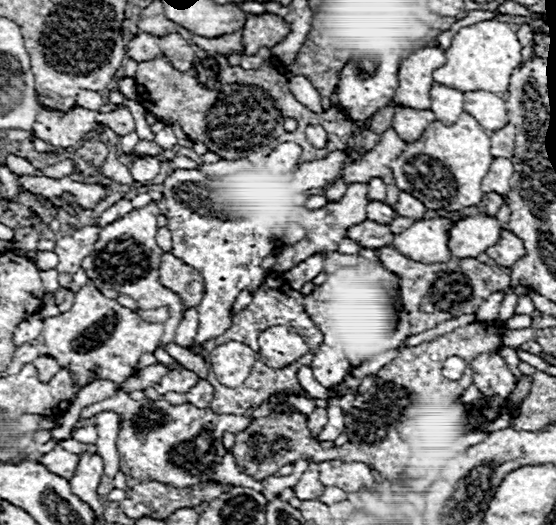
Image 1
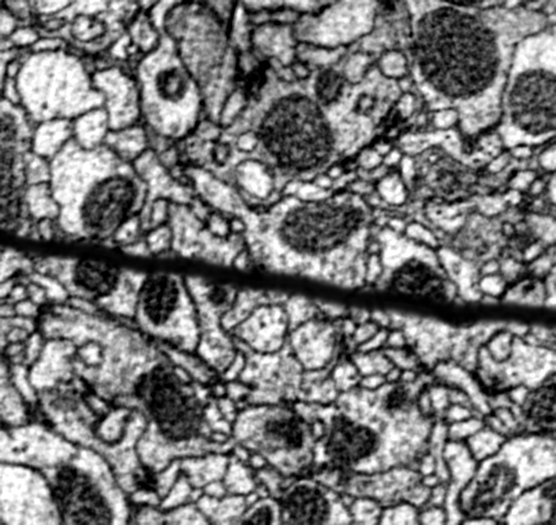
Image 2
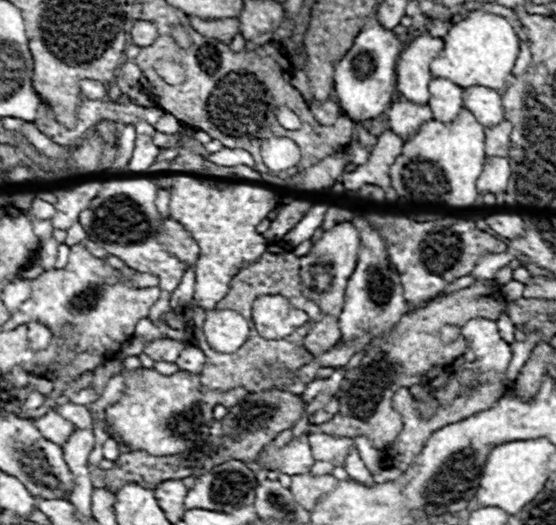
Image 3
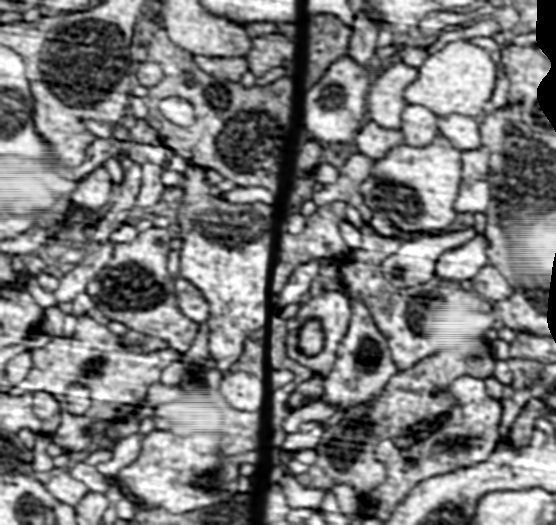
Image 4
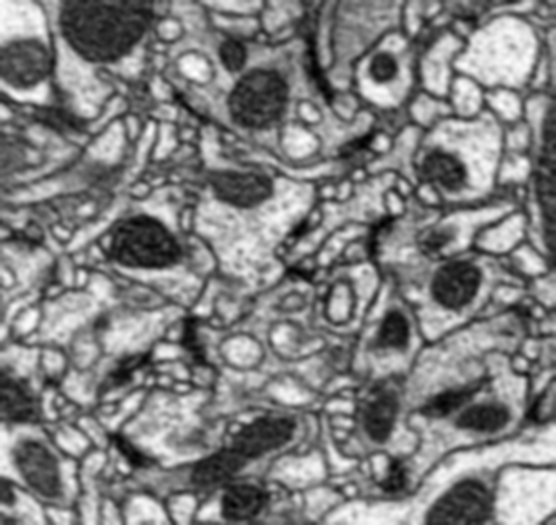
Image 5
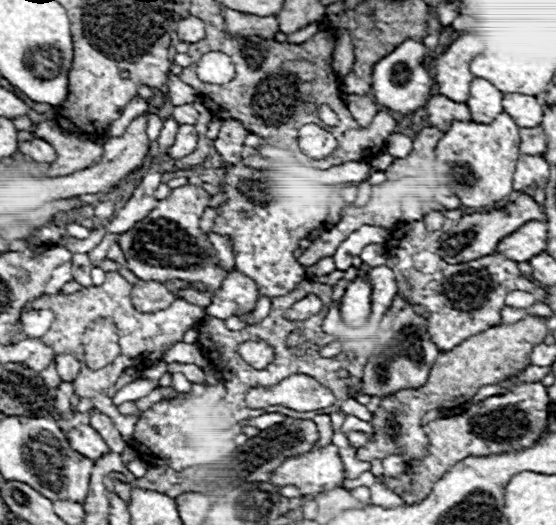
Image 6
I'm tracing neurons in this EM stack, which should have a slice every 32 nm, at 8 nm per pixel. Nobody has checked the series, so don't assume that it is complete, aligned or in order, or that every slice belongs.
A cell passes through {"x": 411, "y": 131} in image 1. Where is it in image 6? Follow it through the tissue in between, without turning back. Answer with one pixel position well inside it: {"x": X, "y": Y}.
{"x": 440, "y": 111}

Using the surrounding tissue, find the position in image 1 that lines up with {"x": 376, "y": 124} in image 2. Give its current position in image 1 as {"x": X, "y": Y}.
{"x": 160, "y": 105}

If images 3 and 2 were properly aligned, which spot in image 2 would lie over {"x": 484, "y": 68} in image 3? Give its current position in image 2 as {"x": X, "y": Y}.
{"x": 51, "y": 101}

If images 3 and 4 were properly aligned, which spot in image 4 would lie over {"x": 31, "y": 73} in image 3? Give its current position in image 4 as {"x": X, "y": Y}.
{"x": 34, "y": 114}

